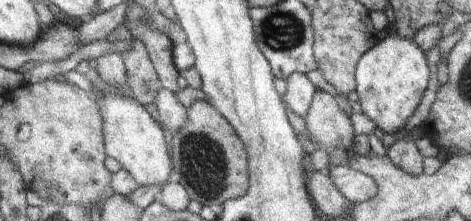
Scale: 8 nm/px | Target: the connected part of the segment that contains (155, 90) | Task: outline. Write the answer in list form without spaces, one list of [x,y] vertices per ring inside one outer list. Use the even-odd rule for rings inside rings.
[[[141,40],[131,43],[131,50],[123,53],[127,68],[128,91],[143,107],[156,105],[159,92],[164,88]]]

